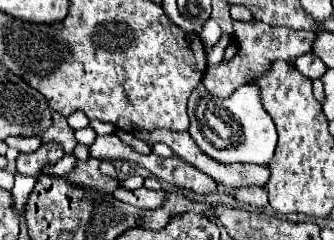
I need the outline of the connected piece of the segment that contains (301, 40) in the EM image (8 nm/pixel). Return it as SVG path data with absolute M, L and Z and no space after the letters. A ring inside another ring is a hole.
M234 21L234 39L236 39L236 55L220 65L212 65L204 73L204 87L208 89L210 95L216 97L228 97L232 91L238 87L252 83L258 75L268 73L268 67L272 67L274 61L284 59L290 67L294 67L294 61L306 53L312 51L312 43L318 37L318 29L312 31L294 31L294 29L284 29L284 27L270 27L262 21Z

